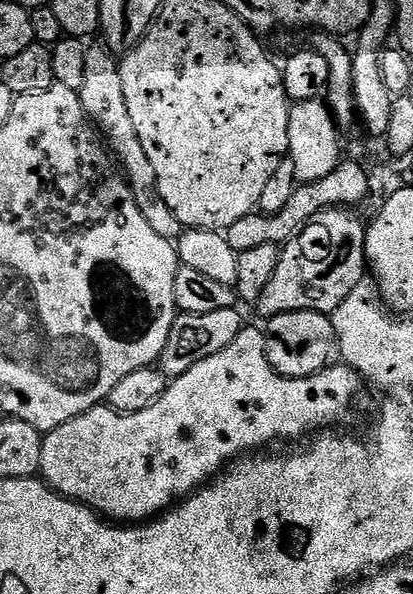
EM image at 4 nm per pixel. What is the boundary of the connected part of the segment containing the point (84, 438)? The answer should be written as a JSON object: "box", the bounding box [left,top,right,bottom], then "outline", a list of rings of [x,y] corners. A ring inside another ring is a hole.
{"box":[40,325,364,524],"outline":[[[247,325],[236,336],[236,340],[232,340],[232,344],[228,344],[228,348],[216,352],[216,356],[208,356],[208,360],[200,360],[200,364],[188,368],[188,372],[184,372],[184,376],[173,379],[160,396],[160,400],[156,400],[156,404],[144,408],[144,412],[121,414],[110,409],[109,405],[99,404],[94,409],[68,420],[68,424],[60,424],[60,428],[49,431],[42,440],[40,474],[46,485],[58,494],[71,498],[73,502],[81,502],[82,505],[89,506],[94,513],[101,514],[107,520],[113,520],[118,524],[141,524],[159,517],[171,506],[177,506],[179,502],[189,498],[195,490],[205,486],[211,478],[221,474],[231,462],[247,452],[261,451],[266,448],[262,446],[268,445],[269,442],[290,442],[293,438],[304,437],[305,434],[313,435],[315,432],[337,427],[334,425],[349,412],[350,405],[357,400],[362,386],[364,387],[363,379],[355,370],[345,364],[331,364],[325,370],[303,378],[286,378],[283,374],[277,374],[272,368],[272,364],[268,364],[265,333],[259,327],[257,330],[256,327]]]}

